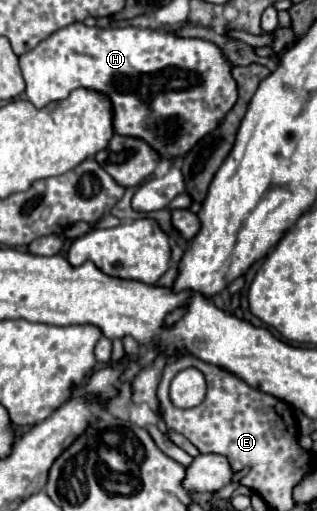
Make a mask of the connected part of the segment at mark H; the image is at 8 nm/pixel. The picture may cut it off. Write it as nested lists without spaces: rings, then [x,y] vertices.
[[[76,22],[48,36],[34,50],[22,54],[20,68],[26,80],[26,96],[36,108],[64,100],[76,88],[100,92],[112,104],[114,132],[148,142],[160,160],[178,160],[192,152],[196,142],[212,134],[212,130],[216,130],[216,126],[238,100],[238,86],[232,78],[232,64],[224,58],[222,48],[208,40],[180,38],[172,32],[158,32],[150,28],[88,28]]]

